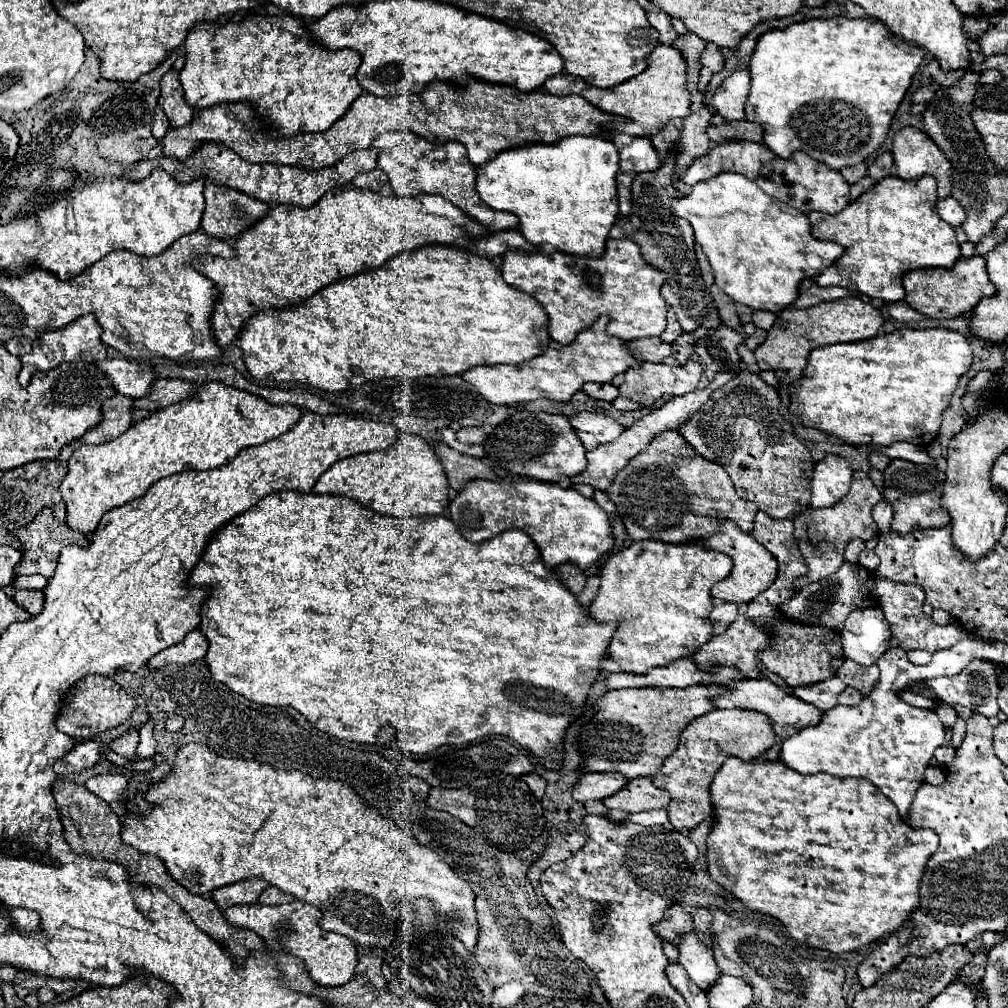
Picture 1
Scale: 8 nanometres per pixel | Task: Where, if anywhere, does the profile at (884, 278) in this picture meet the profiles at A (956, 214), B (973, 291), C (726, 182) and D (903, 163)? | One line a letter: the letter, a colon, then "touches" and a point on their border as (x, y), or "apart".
A: touches (940, 215)
B: touches (923, 268)
C: touches (824, 240)
D: touches (921, 176)

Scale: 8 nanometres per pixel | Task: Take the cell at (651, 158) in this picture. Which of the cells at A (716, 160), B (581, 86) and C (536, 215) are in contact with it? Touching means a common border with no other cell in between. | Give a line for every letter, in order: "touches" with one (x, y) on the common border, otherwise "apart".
A: apart
B: touches (642, 136)
C: touches (619, 161)

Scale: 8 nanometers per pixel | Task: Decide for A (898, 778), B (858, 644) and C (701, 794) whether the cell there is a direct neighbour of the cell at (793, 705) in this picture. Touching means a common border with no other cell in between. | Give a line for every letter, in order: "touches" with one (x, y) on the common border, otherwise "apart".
A: touches (804, 728)
B: apart
C: touches (753, 710)

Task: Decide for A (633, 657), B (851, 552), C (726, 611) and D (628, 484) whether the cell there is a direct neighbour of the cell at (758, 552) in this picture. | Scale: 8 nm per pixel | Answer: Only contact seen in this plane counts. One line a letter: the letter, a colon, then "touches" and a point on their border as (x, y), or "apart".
A: touches (720, 552)
B: apart
C: touches (725, 601)
D: touches (718, 529)

